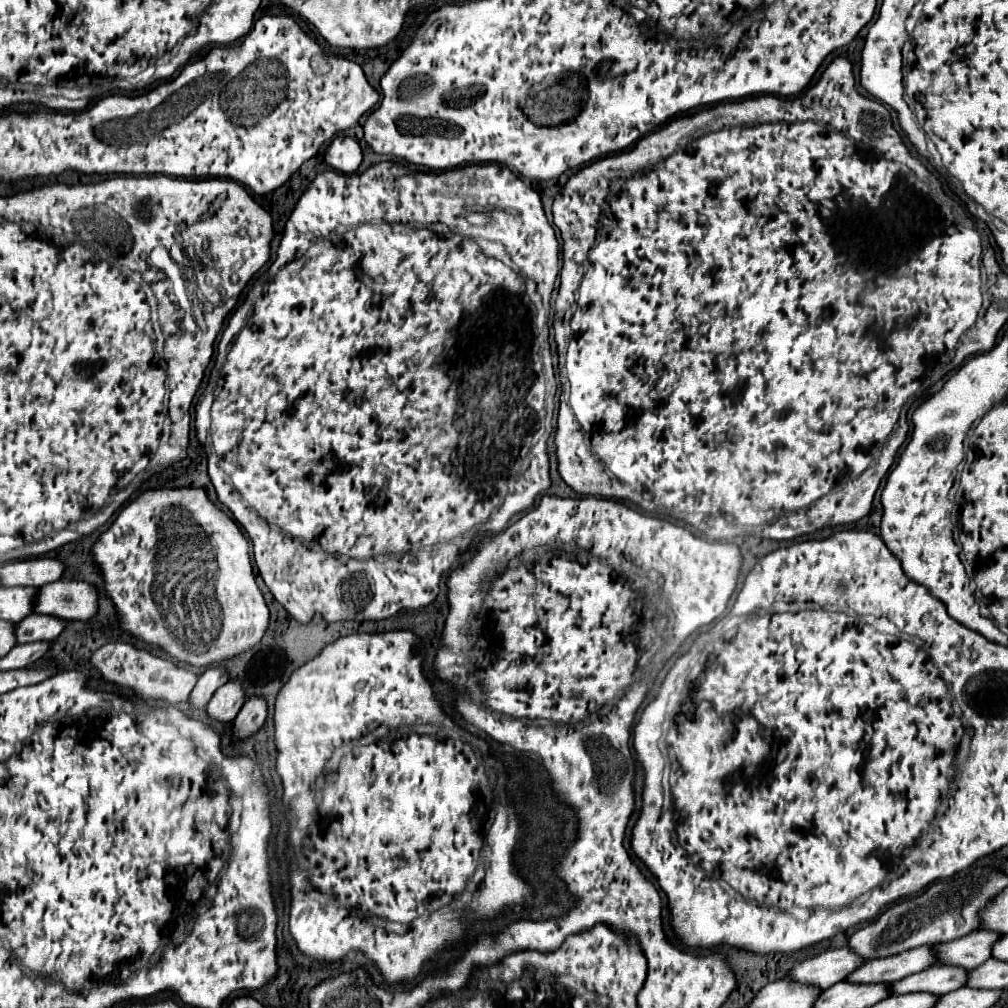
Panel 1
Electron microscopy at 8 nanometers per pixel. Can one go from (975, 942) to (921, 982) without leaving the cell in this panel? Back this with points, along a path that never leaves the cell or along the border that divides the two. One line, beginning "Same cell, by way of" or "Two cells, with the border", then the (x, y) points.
Two cells, with the border (938, 965), (953, 965), (958, 966), (960, 969), (967, 969), (970, 971)

